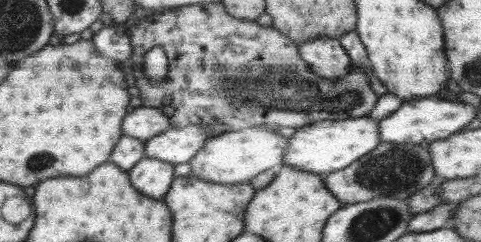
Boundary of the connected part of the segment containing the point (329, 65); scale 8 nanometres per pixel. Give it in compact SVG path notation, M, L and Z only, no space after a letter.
M317 36L298 44L300 56L306 60L311 71L321 77L337 79L345 76L351 68L349 54L337 38Z

